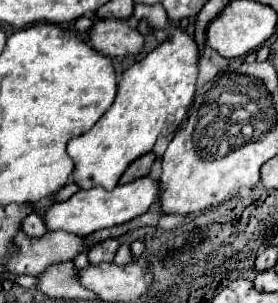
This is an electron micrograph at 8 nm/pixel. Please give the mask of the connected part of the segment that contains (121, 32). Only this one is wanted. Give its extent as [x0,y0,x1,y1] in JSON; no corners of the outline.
[87,19,143,57]

